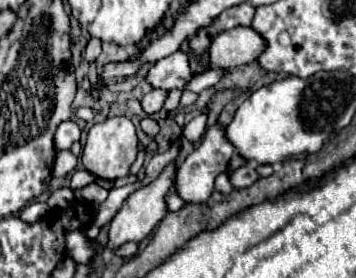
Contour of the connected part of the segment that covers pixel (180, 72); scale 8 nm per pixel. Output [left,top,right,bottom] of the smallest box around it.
[145,51,193,89]

